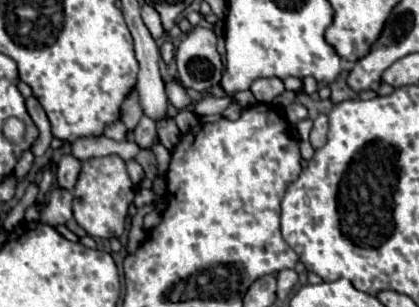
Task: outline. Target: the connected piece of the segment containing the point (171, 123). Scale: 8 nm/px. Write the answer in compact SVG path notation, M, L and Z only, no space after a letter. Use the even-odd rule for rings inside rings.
M161 119L161 121L157 121L157 133L159 133L161 143L167 149L173 149L179 143L179 139L181 139L181 133L179 133L179 129L175 125L175 119L169 119L169 121Z

